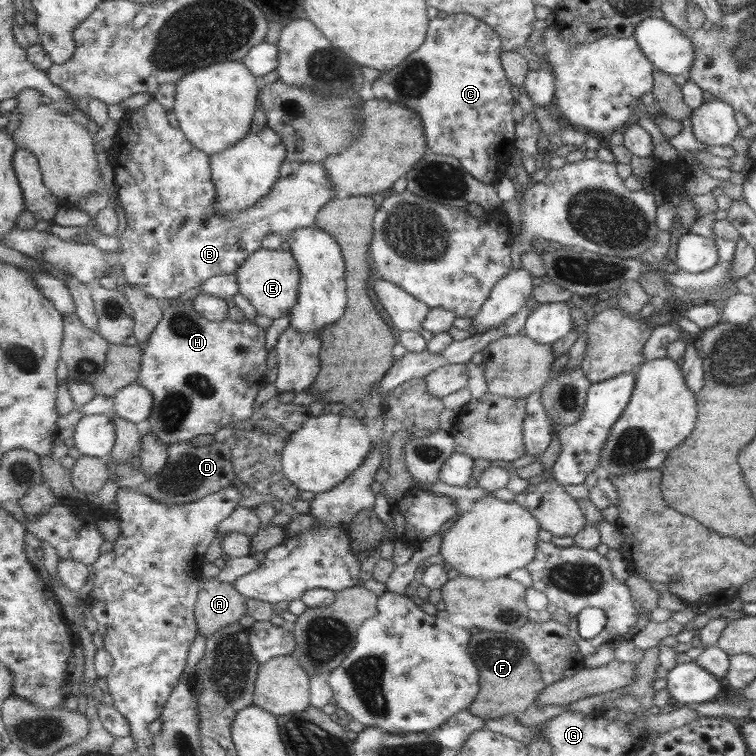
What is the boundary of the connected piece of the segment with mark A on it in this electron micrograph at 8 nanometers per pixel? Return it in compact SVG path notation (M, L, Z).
M211 578L202 581L196 604L198 631L208 638L219 628L235 624L247 615L248 598L229 581Z

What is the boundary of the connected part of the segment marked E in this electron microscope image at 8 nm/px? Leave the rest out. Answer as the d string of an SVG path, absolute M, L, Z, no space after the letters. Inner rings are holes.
M261 248L245 260L237 269L236 274L240 293L251 302L259 315L270 319L291 315L293 308L298 303L301 280L300 265L291 250Z

